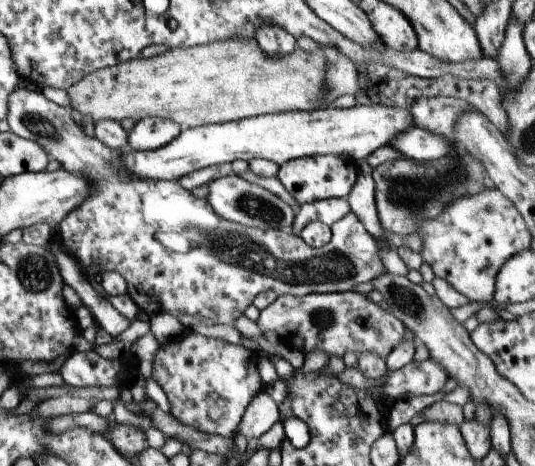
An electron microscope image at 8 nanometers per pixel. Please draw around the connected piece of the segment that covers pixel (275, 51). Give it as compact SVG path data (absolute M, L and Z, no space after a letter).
M264 25L256 30L254 37L268 57L284 57L297 47L297 38L278 25Z

